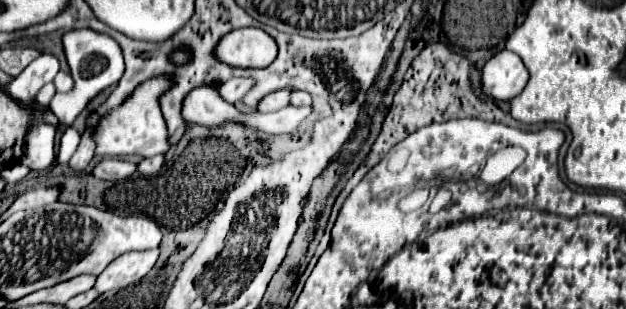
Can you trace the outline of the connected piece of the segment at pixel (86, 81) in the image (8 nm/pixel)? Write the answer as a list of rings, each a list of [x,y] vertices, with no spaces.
[[[75,29],[75,31],[65,33],[63,47],[65,47],[65,57],[67,57],[75,85],[67,93],[55,93],[49,109],[59,117],[61,125],[69,127],[79,117],[79,113],[89,105],[91,99],[95,99],[107,87],[119,83],[119,79],[123,77],[123,71],[125,71],[125,63],[123,63],[123,53],[121,53],[121,47],[117,45],[117,41],[109,35],[103,35],[103,33],[97,33],[91,29]]]

